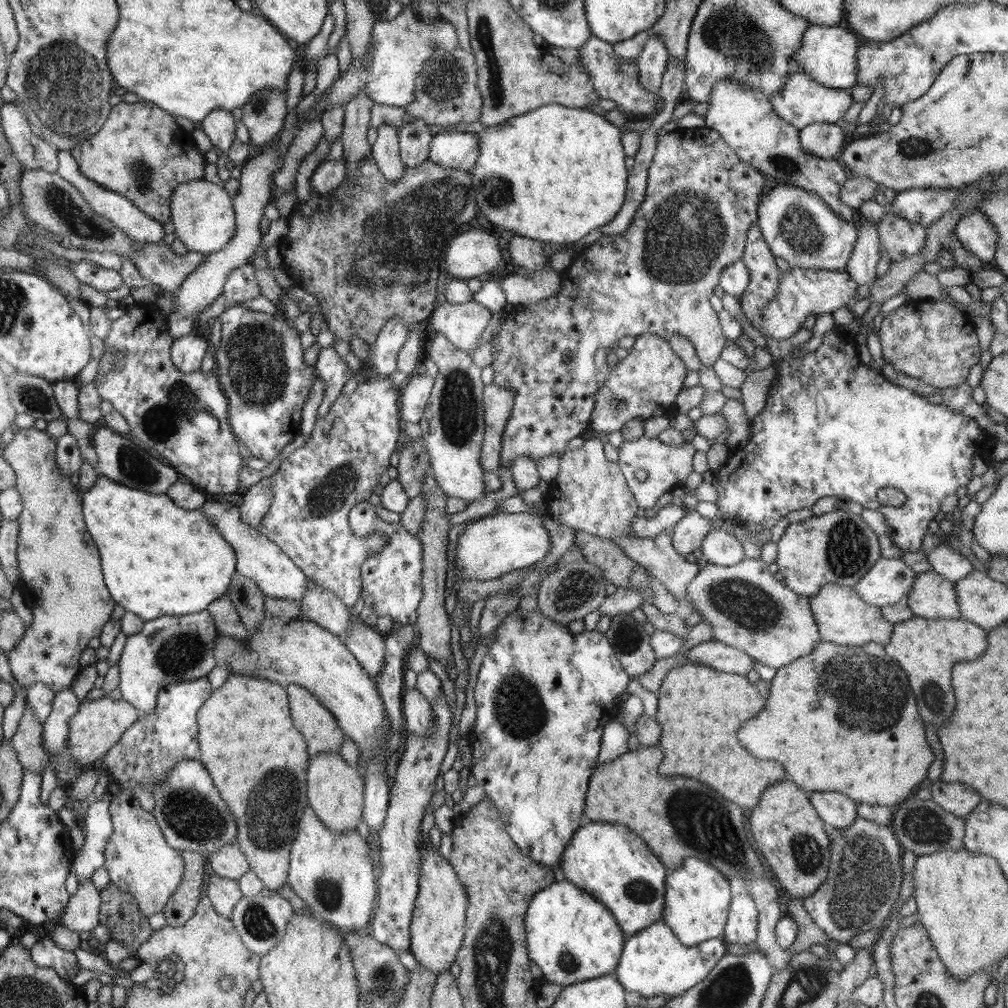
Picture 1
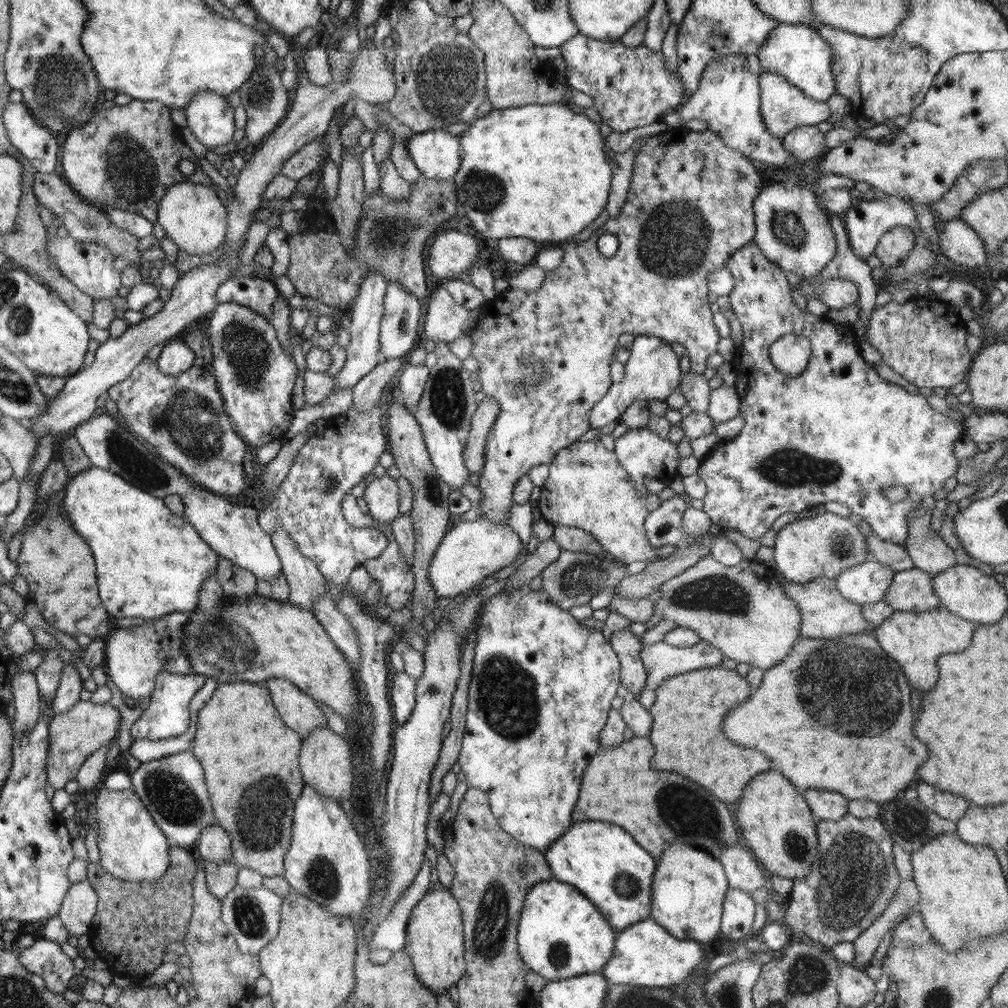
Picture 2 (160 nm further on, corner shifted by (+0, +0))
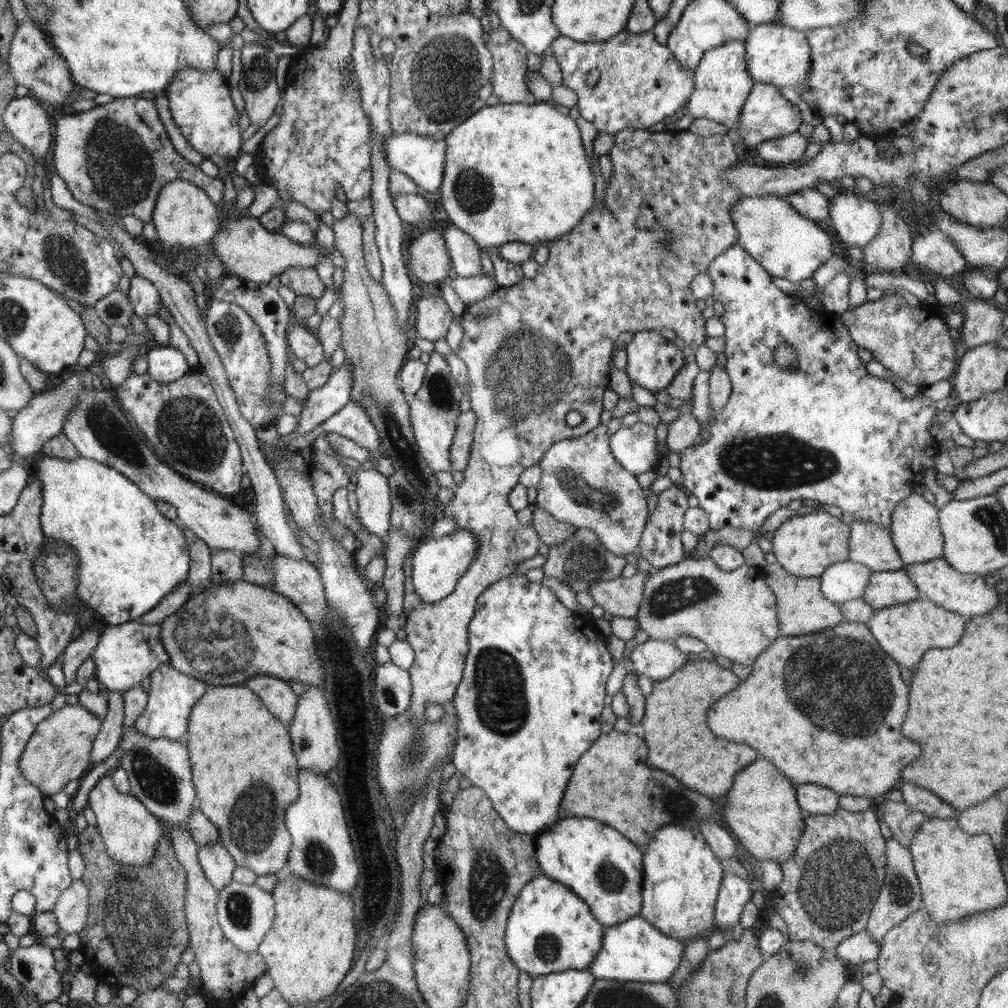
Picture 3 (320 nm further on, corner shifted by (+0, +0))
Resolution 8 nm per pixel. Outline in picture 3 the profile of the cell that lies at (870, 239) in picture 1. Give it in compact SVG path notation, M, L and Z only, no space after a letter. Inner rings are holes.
M836 186L828 189L832 200L830 222L840 240L861 249L876 238L882 224L877 202L868 202L858 192Z

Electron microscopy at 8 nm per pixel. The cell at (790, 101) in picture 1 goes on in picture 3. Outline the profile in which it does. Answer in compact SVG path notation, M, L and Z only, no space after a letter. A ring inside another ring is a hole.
M754 83L741 108L739 125L735 132L739 136L739 142L741 138L745 144L755 147L761 142L797 131L801 123L802 119L796 105L780 95L778 86Z

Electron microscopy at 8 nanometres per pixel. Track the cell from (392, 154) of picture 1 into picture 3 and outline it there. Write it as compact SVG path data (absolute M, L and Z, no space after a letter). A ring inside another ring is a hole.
M398 195L393 200L393 204L403 224L423 230L428 229L428 225L433 219L433 210L428 206L427 198L424 195Z

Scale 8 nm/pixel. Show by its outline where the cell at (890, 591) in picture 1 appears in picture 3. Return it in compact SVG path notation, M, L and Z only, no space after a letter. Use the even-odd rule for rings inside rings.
M850 560L831 564L819 576L822 594L832 602L860 599L871 579L871 568Z

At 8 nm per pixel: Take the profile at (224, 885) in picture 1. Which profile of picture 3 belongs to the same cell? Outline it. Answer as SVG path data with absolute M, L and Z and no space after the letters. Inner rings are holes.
M220 842L206 843L201 846L198 849L197 857L206 878L218 892L232 882L233 870L237 864Z

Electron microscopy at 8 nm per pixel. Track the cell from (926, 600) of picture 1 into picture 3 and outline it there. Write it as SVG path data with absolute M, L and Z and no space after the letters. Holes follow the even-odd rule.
M902 568L895 571L872 571L861 599L874 609L920 599L922 595Z

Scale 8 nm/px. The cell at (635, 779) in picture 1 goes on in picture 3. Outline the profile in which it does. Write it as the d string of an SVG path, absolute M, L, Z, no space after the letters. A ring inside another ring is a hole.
M608 732L592 743L578 759L564 798L560 802L560 819L588 817L621 832L630 842L647 848L653 834L664 825L681 824L699 831L699 824L719 817L710 798L684 788L674 776L646 766L648 748L642 738L627 733Z

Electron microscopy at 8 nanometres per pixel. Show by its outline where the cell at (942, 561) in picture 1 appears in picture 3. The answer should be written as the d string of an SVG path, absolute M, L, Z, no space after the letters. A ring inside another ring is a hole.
M916 493L896 504L891 514L889 531L892 542L906 565L943 558L943 536L938 511L933 504Z

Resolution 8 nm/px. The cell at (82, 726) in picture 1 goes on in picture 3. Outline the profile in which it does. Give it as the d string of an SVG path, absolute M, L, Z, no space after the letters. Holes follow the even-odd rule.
M75 702L44 717L20 757L19 769L23 777L48 798L62 791L70 780L80 780L91 768L91 750L102 728L102 721Z

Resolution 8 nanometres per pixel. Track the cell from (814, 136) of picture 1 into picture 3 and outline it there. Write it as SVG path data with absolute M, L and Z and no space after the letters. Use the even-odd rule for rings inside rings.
M794 131L793 133L761 142L754 149L762 160L789 163L803 158L808 145L808 138L800 135L798 131Z

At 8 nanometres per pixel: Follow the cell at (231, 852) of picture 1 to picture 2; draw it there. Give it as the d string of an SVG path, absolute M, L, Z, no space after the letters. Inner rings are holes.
M218 825L208 826L202 833L200 833L200 838L198 839L198 854L208 863L234 863L236 866L238 864L233 859L232 849L231 849L231 838L229 834Z

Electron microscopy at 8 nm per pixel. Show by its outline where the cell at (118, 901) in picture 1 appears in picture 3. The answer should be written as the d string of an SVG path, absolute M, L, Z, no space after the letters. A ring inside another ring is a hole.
M74 823L72 826L78 838L78 852L85 864L85 873L81 881L88 887L89 892L88 920L79 932L79 950L85 956L86 969L98 982L107 984L116 991L123 986L132 986L139 995L160 986L169 976L174 975L176 966L181 962L182 953L190 949L185 917L187 872L175 857L171 839L167 833L163 834L153 852L152 860L147 865L137 867L112 860L94 825L86 825L80 830Z

